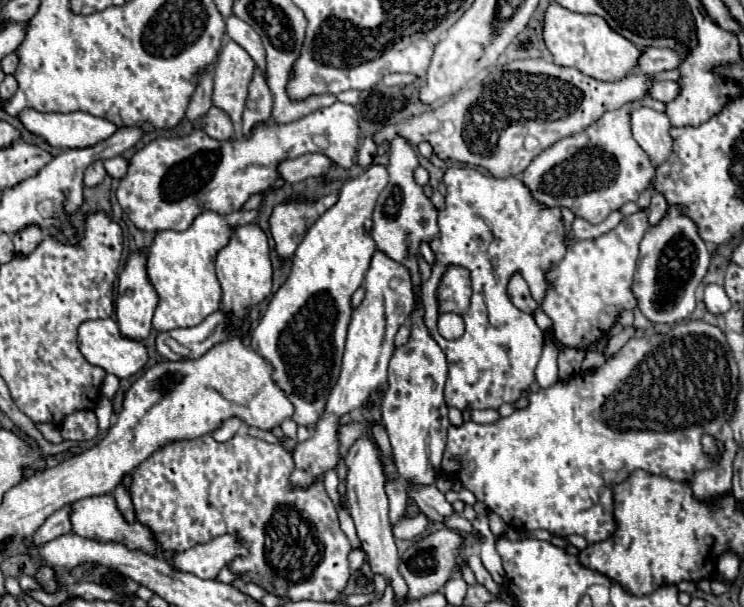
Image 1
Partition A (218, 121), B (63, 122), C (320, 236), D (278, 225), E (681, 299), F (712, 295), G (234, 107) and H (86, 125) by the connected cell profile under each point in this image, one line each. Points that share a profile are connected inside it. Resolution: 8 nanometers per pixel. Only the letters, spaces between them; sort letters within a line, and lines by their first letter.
A
B H
C
D
E
F
G

